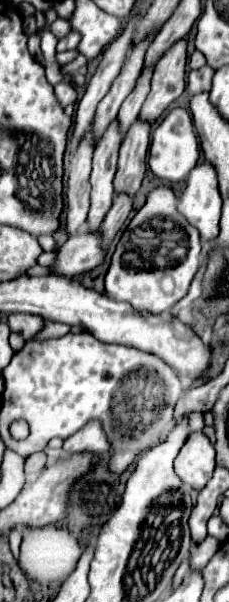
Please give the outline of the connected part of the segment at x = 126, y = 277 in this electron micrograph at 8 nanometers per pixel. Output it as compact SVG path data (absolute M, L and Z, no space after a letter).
M165 185L153 189L147 203L123 231L109 271L105 275L105 293L113 301L125 301L139 313L169 311L189 291L191 279L201 265L199 233L177 211L177 197Z

